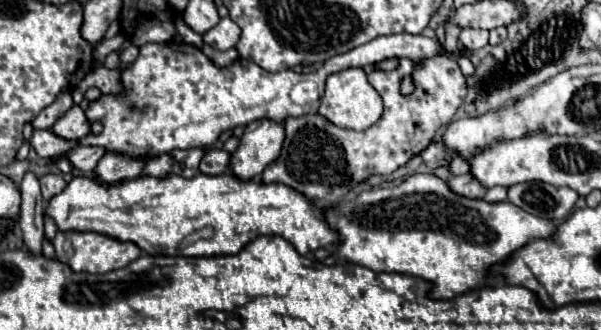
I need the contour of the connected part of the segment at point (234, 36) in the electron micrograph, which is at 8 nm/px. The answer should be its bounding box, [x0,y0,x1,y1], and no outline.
[203,16,241,50]

